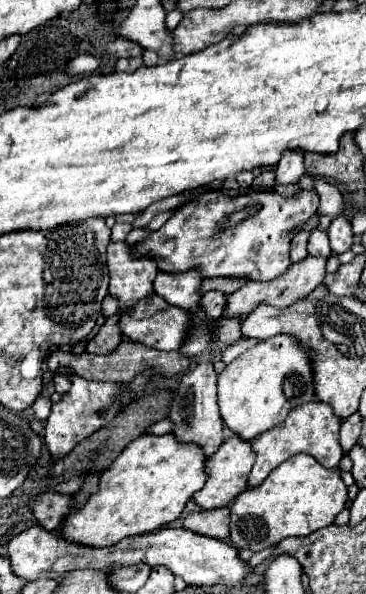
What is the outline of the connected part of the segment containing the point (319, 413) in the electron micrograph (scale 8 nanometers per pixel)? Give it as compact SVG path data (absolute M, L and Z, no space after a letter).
M312 401L312 403L302 403L294 407L294 411L288 413L286 421L282 425L276 425L274 429L268 429L262 433L258 439L254 439L252 449L256 453L256 461L252 467L252 473L248 477L248 487L258 487L262 481L268 477L268 473L282 461L290 459L292 455L298 453L308 453L314 459L318 459L324 467L336 467L338 461L342 459L344 451L338 443L338 433L340 433L340 419L334 415L330 405L322 401Z

